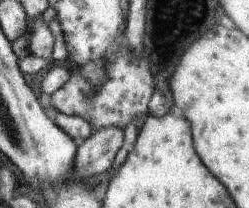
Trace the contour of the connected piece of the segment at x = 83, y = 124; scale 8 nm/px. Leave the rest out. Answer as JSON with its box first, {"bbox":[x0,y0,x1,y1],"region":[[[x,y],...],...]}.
{"bbox":[29,83,92,143],"region":[[[29,83],[29,87],[35,93],[40,105],[44,107],[44,110],[48,114],[48,117],[73,141],[79,143],[84,141],[91,133],[92,129],[87,121],[82,121],[82,118],[64,115],[60,112],[54,112],[53,107],[48,104],[50,96],[43,95],[39,85],[36,83]]]}

